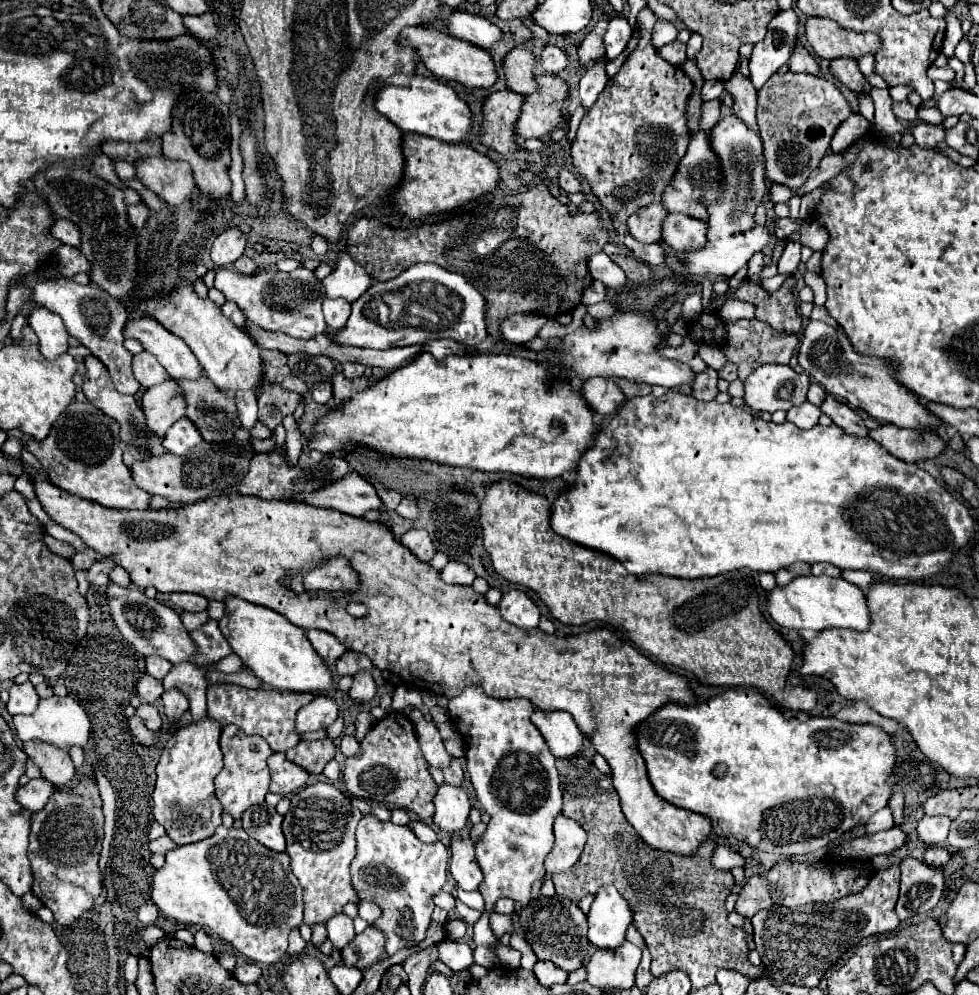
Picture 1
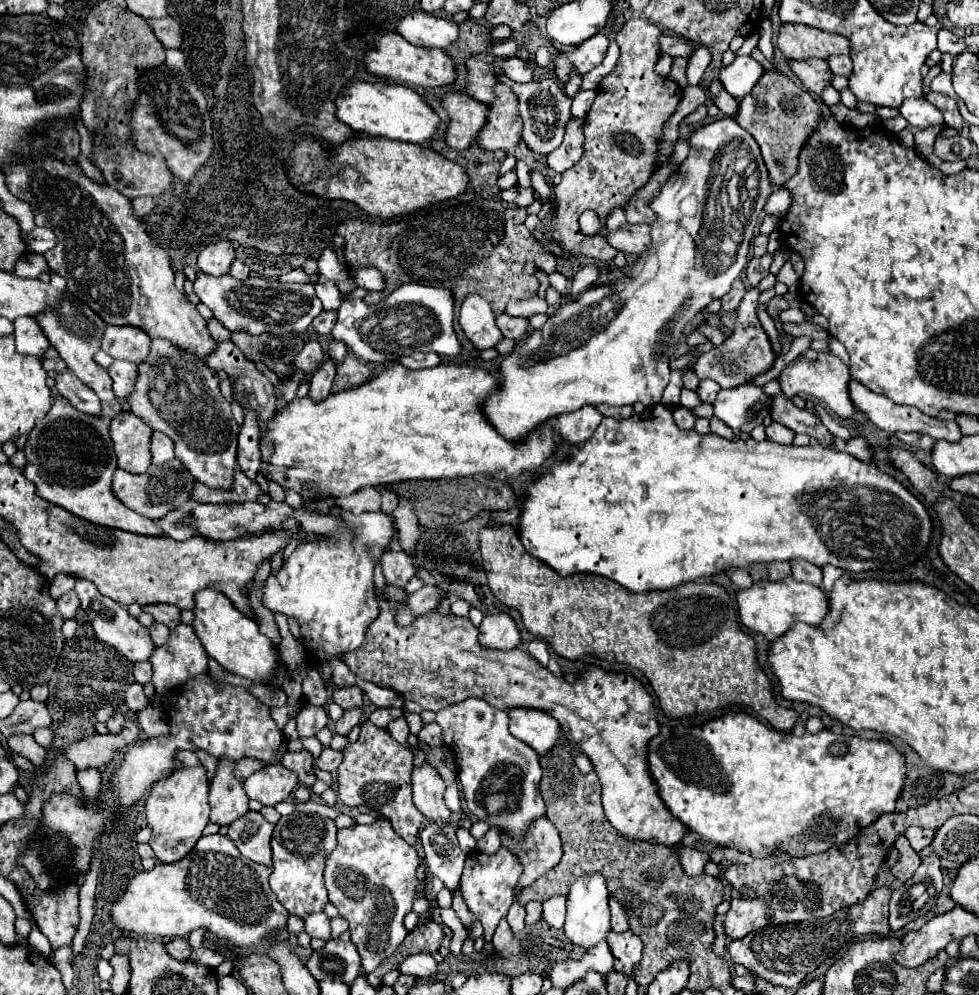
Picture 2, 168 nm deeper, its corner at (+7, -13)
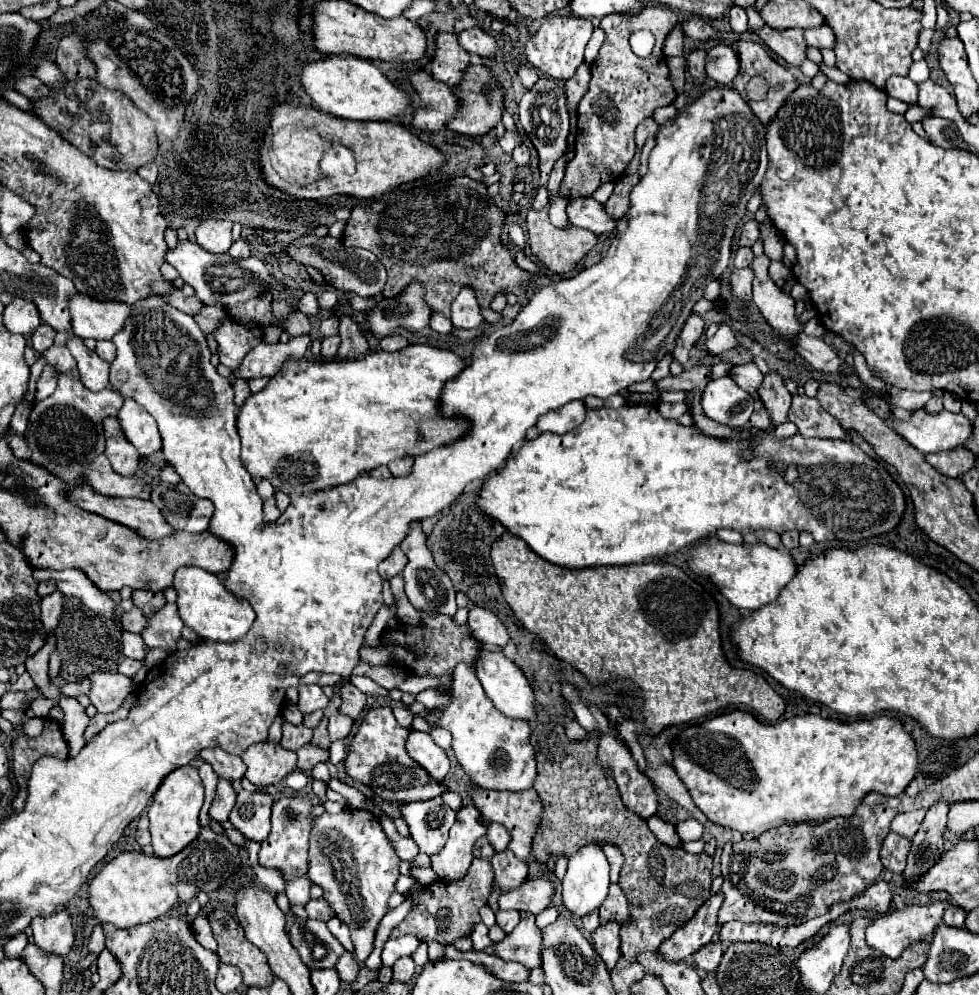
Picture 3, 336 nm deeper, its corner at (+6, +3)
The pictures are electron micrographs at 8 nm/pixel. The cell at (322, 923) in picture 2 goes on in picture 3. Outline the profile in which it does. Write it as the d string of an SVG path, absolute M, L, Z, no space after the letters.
M302 876L302 880L286 882L286 896L288 896L290 904L306 906L310 902L310 886L312 886L312 882L308 880L308 876Z

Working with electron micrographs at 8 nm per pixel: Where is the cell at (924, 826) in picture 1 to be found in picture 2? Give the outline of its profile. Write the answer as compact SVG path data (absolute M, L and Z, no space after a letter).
M911 826L911 828L907 828L903 834L905 834L905 838L909 840L909 844L911 844L911 848L913 848L915 852L921 852L923 848L927 848L927 846L933 842L933 836L935 836L933 830L929 830L929 828L919 828L919 826Z

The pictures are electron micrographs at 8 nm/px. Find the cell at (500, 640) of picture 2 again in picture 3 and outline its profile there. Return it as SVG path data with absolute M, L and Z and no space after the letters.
M482 606L472 608L468 614L468 624L470 624L472 636L482 644L504 646L510 640L506 624L488 608L482 608Z

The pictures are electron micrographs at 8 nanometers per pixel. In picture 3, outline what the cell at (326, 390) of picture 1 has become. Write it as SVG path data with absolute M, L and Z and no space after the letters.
M330 336L330 338L324 338L322 340L322 360L324 362L330 362L334 356L336 356L336 350L340 346L340 336Z

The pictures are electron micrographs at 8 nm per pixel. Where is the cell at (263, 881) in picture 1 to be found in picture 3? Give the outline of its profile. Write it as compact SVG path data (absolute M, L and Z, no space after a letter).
M200 828L198 838L170 858L126 852L108 862L90 884L90 904L100 922L110 922L124 930L152 922L176 906L188 906L198 892L216 892L228 880L244 876L244 870L246 864L240 846L212 828Z

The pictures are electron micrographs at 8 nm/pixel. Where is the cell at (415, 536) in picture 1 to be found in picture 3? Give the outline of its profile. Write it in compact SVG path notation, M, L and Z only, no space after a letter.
M396 546L396 548L390 552L390 556L382 560L382 564L380 564L380 568L378 568L380 576L382 576L382 578L392 578L392 576L400 574L400 572L404 570L404 566L406 566L406 560L408 560L408 558L406 558L406 554L402 552L402 548Z

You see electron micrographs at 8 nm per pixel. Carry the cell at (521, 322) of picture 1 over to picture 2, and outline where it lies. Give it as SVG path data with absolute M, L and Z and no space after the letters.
M477 294L465 296L459 310L459 326L477 350L493 348L503 338L501 330L495 326L491 306Z

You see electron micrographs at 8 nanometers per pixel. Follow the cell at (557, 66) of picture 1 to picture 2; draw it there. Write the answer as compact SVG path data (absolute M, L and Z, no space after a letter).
M517 56L513 58L505 58L501 64L499 64L499 70L503 74L507 74L511 80L515 82L529 82L533 78L533 72L535 72L535 66L519 60Z

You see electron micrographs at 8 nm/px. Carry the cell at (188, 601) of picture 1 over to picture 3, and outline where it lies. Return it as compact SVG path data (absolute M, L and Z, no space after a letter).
M134 590L132 600L148 618L152 618L166 604L166 598L162 592L150 592L150 590L148 592L146 590Z

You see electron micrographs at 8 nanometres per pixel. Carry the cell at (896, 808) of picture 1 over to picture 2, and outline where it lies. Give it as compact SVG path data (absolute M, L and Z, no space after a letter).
M901 834L899 838L896 838L895 848L897 848L897 852L899 852L899 860L891 866L891 872L893 872L893 876L895 876L897 880L907 882L907 880L913 876L913 872L919 868L921 858L919 858L917 852L913 852L913 848L911 848L909 842L903 838L903 834Z

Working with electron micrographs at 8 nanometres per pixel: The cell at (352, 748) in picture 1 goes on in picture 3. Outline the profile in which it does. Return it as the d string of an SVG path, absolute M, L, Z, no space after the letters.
M306 744L296 754L298 754L298 770L304 770L304 772L310 772L318 762L330 760L330 750L324 750L316 744Z

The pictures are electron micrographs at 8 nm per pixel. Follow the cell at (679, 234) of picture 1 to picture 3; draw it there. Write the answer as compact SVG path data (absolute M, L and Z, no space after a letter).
M594 198L570 200L566 214L574 226L592 230L594 234L610 234L610 232L616 232L616 226L618 226L618 218L610 216L606 208Z

